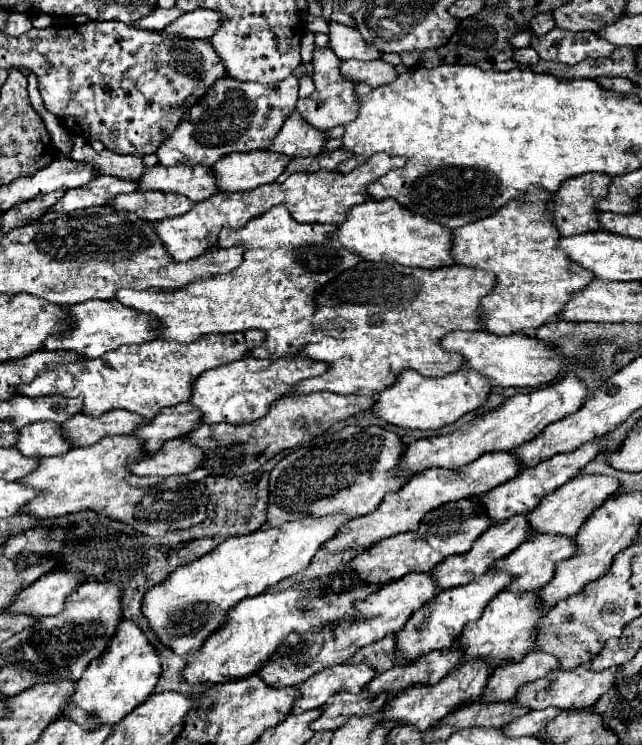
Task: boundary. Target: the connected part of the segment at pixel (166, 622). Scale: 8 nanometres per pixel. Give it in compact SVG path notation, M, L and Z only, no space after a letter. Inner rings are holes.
M334 512L330 516L286 522L280 528L266 528L246 536L228 538L200 560L172 572L166 584L152 588L152 592L144 596L142 612L150 620L150 626L156 630L162 644L170 646L178 654L198 650L204 640L222 626L234 604L248 596L262 594L282 578L302 572L318 548L330 542L346 522L346 514Z

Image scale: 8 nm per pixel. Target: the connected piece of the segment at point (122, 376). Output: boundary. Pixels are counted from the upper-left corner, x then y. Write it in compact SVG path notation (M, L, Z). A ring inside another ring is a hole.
M246 330L232 334L206 334L204 338L198 338L190 344L152 340L140 346L120 346L96 360L80 360L68 364L68 368L46 370L38 374L30 384L16 386L16 392L24 396L48 396L48 394L62 394L68 398L82 396L84 398L82 414L86 416L100 416L108 410L122 408L148 418L164 406L176 406L180 402L188 402L190 386L196 376L200 376L204 370L244 358L248 350L260 344L260 340L264 340L264 332Z

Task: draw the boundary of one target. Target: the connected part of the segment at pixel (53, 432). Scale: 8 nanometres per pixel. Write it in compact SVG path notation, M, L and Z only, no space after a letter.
M32 422L18 430L16 436L16 450L30 458L44 458L44 456L58 456L72 448L68 440L64 440L60 432L60 424L48 422Z

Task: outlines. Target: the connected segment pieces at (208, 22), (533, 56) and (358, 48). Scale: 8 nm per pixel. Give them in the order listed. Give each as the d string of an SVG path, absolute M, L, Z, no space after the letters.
M200 8L200 10L182 14L178 20L168 24L160 34L164 36L164 40L172 36L180 36L184 40L208 40L212 32L216 32L218 22L220 22L220 16L216 16L216 12Z
M520 48L520 50L516 50L516 60L520 60L522 64L536 64L540 60L540 56L534 48Z
M330 22L328 38L330 38L328 48L340 60L350 60L350 58L356 58L356 60L376 60L376 58L380 58L380 52L376 52L376 48L364 44L360 32L356 32L356 28L352 28L352 26Z

